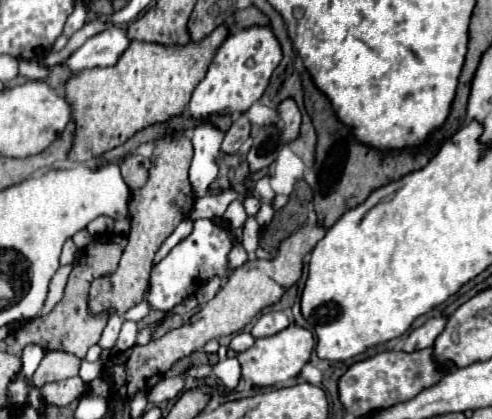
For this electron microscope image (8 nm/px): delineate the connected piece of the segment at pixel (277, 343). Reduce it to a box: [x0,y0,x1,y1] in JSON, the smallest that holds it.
[238,324,314,388]

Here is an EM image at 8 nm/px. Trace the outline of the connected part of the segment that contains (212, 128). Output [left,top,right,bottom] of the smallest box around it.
[190,122,224,198]

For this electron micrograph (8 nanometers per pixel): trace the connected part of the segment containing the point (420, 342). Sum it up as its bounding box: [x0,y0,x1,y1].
[404,316,446,352]

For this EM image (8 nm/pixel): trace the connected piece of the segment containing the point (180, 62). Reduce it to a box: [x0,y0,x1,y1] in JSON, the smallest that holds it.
[64,26,226,160]

